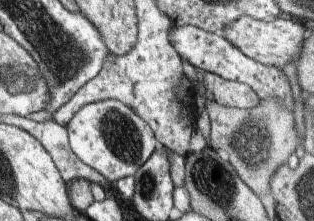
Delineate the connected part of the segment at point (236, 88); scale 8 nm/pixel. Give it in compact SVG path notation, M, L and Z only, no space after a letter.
M204 72L204 87L220 105L249 110L255 108L260 99L258 94L245 83L227 80L212 72Z

